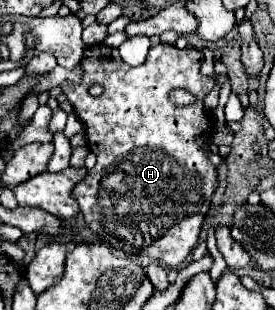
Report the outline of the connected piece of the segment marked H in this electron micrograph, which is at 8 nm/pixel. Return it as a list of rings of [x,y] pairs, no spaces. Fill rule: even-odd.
[[[93,44],[85,50],[81,60],[83,80],[79,84],[61,84],[65,96],[75,106],[75,114],[87,126],[87,146],[97,156],[97,164],[71,194],[85,216],[85,224],[111,248],[127,256],[147,256],[165,268],[181,266],[181,262],[195,248],[213,190],[217,188],[217,170],[205,152],[195,144],[197,134],[209,134],[213,130],[211,116],[203,110],[201,98],[211,92],[215,84],[209,76],[201,76],[201,62],[203,52],[197,48],[187,46],[185,50],[177,50],[169,44],[157,44],[151,46],[147,60],[133,68],[121,60],[117,48]],[[91,84],[101,84],[103,94],[91,96]],[[173,88],[185,88],[199,100],[189,106],[173,106],[167,98],[167,92]]]

